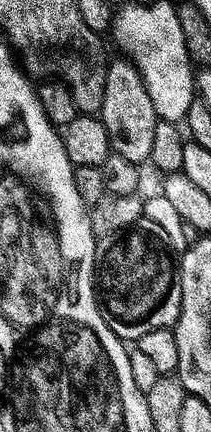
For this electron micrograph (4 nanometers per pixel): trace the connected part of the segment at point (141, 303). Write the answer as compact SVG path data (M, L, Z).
M149 220L143 221L131 230L123 230L103 241L98 248L96 263L96 289L98 291L98 307L102 310L104 320L112 332L130 344L138 344L142 337L152 332L171 330L177 326L182 311L182 284L176 262L170 259L171 251L154 233L158 226Z

